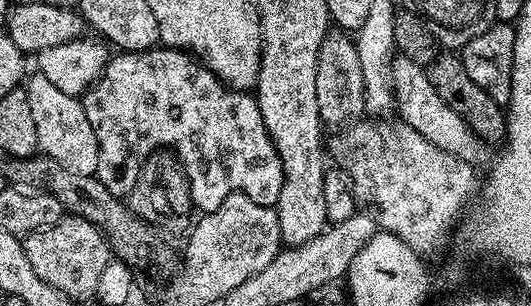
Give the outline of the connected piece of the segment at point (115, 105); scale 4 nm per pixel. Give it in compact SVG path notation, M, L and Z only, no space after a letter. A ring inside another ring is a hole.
M158 45L148 51L111 54L101 77L80 102L96 133L96 174L108 193L129 196L142 162L153 151L169 149L182 165L190 182L191 204L199 212L214 211L231 193L246 195L256 205L277 204L284 169L260 117L257 98L227 89L187 52Z

